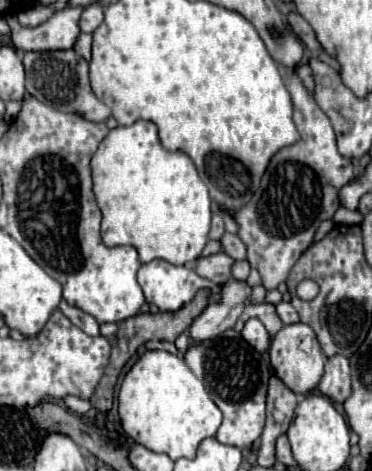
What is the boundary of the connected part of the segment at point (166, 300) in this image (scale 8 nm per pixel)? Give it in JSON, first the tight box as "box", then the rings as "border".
{"box":[137,260,221,312],"border":[[[153,260],[149,264],[141,264],[137,280],[139,280],[139,286],[143,288],[145,300],[149,304],[159,306],[161,312],[179,310],[181,306],[189,304],[199,290],[205,290],[205,288],[209,290],[211,302],[219,302],[221,300],[221,286],[211,282],[211,280],[207,280],[207,278],[201,278],[201,276],[193,274],[193,266],[173,266],[173,264],[165,262],[165,260]]]}

